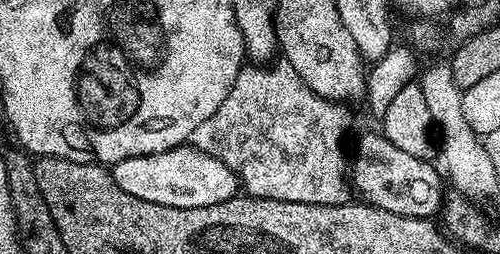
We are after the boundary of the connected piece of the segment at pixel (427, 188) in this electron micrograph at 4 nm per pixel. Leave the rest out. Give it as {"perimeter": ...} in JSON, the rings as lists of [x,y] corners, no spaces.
{"perimeter":[[[383,132],[364,133],[356,145],[356,158],[353,156],[350,161],[350,181],[355,192],[357,189],[369,205],[394,215],[432,219],[435,213],[437,216],[441,212],[446,200],[445,178],[434,166],[432,161],[423,161],[418,155],[409,155],[407,151],[394,147]]]}

